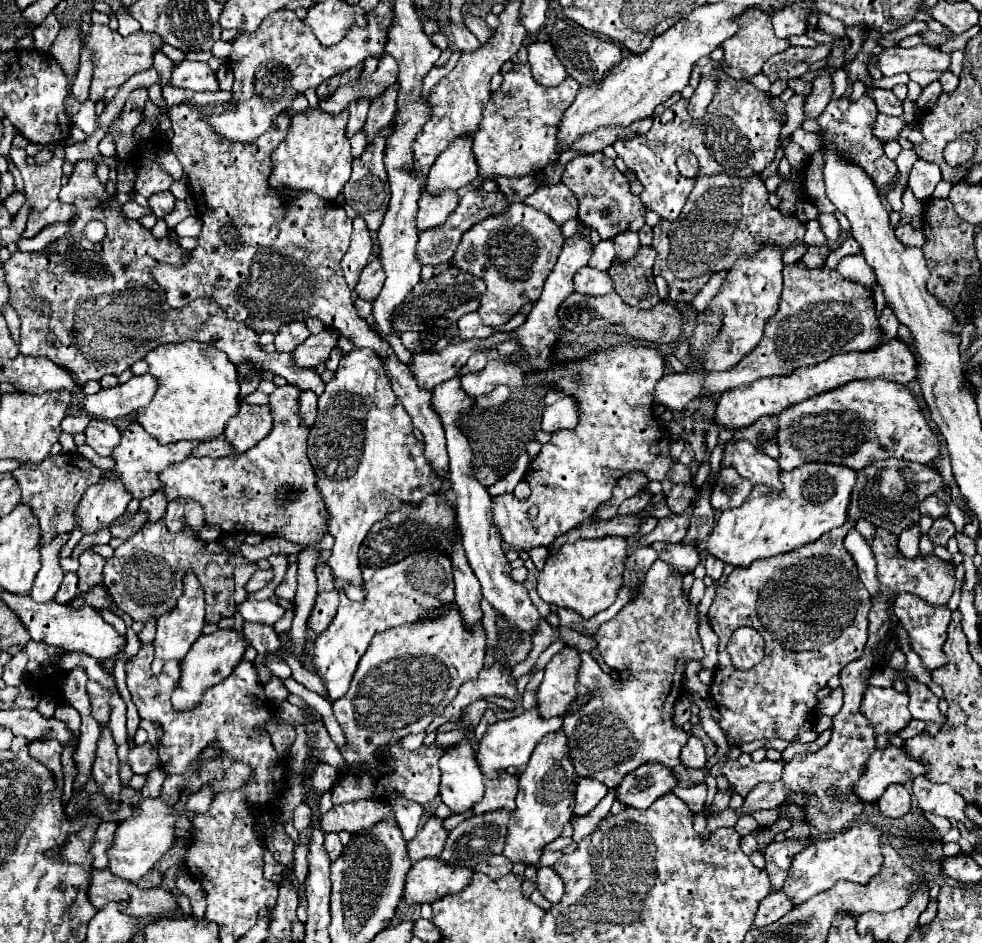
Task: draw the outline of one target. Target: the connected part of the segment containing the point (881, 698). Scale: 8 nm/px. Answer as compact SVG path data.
M871 686L863 694L859 710L877 734L895 734L911 722L907 702L909 696L905 692Z

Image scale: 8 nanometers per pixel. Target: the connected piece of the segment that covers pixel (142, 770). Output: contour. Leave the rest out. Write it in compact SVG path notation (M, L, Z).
M145 742L141 746L131 746L129 764L135 774L149 774L151 770L159 768L157 748L151 742Z

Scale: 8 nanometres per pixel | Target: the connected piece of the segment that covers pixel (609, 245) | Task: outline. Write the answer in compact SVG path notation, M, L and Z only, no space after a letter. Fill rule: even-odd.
M601 240L595 248L593 254L589 258L589 266L597 268L597 270L607 270L613 262L613 242L611 240Z

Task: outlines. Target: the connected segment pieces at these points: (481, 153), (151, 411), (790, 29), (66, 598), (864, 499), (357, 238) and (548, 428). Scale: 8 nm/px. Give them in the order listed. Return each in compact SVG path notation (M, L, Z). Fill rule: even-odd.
M515 64L515 68L509 70L509 72L503 76L501 88L495 90L495 92L491 92L489 102L483 106L483 118L481 118L481 122L479 122L479 126L477 126L475 136L473 136L473 154L475 154L475 158L477 158L479 174L485 176L485 178L489 178L489 180L493 180L495 176L501 176L501 174L503 174L503 176L523 176L523 172L535 172L535 170L545 168L547 164L553 164L553 162L555 162L555 120L559 120L559 116L563 116L563 108L569 108L569 106L573 104L577 92L579 92L579 82L573 80L573 78L565 78L559 86L549 88L549 86L541 86L541 84L537 84L537 82L533 80L533 76L531 76L531 72L529 72L529 64Z
M187 340L181 344L163 344L145 356L149 374L157 380L153 400L137 410L137 422L161 444L179 440L213 440L235 412L239 412L239 376L235 364L215 346Z
M789 6L783 10L777 10L773 14L773 30L777 38L789 38L793 34L805 34L807 24L803 22L809 16L807 8L801 6Z
M65 574L61 588L55 594L55 600L65 604L65 602L71 602L75 596L77 596L77 574Z
M895 458L877 460L857 470L857 482L851 490L851 504L847 514L851 520L865 518L873 526L885 528L891 534L899 536L903 530L919 522L919 504L925 500L925 496L939 492L941 486L943 478L937 470Z
M355 218L353 220L353 236L351 236L351 246L347 250L347 254L341 260L341 268L343 268L343 276L347 280L349 290L355 290L355 284L359 280L361 270L365 268L365 264L369 262L373 250L373 242L369 236L369 228L365 224L363 218Z
M561 398L555 404L543 408L541 430L553 434L563 428L575 428L577 422L579 422L579 410L575 408L575 400Z

